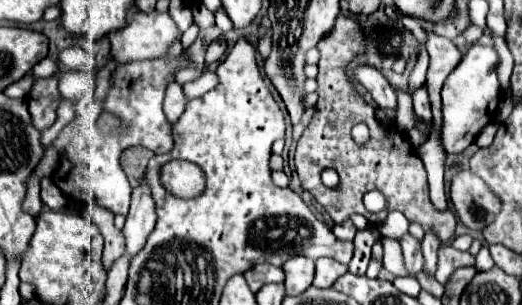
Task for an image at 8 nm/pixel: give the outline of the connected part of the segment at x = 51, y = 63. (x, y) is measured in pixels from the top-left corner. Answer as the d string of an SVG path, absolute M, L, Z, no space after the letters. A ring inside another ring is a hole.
M45 58L45 60L41 60L41 64L37 64L35 68L33 68L33 74L35 76L41 76L41 78L45 78L45 76L53 76L53 74L57 74L57 70L59 70L59 66L57 66L57 62L53 60L53 58Z

